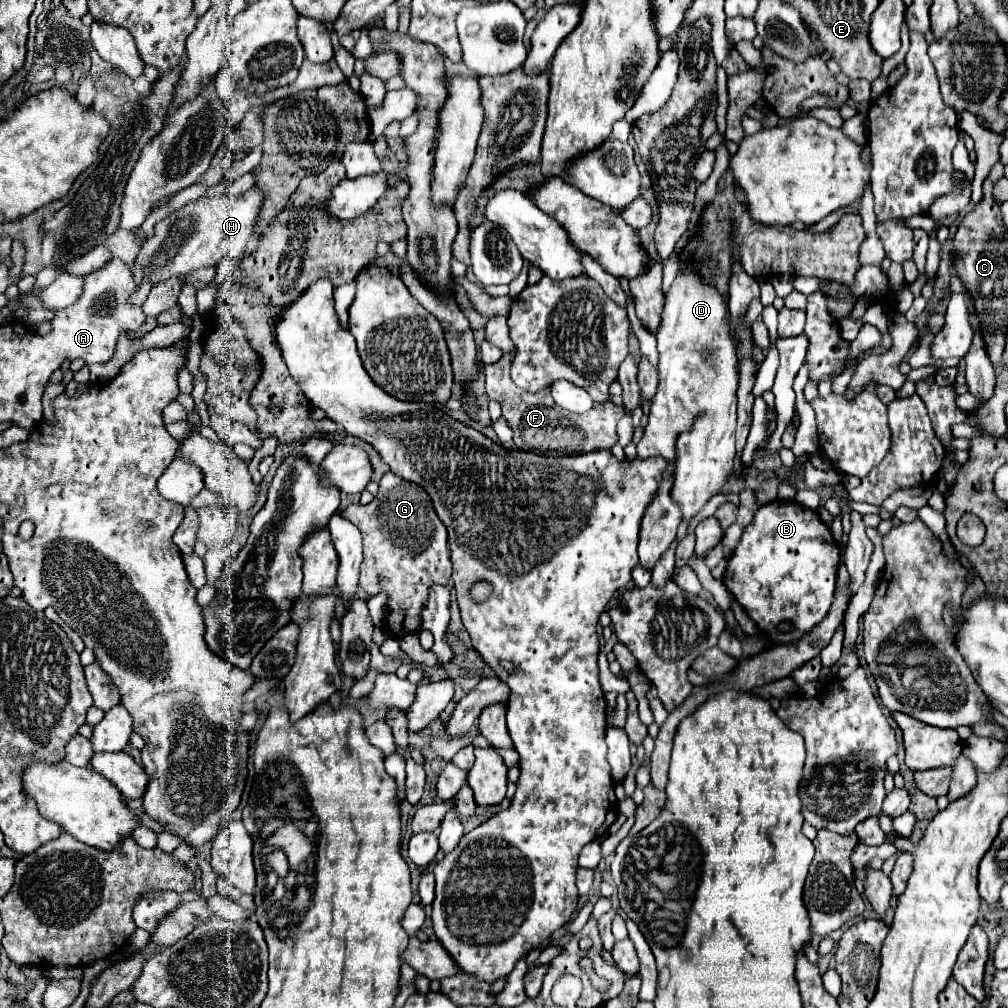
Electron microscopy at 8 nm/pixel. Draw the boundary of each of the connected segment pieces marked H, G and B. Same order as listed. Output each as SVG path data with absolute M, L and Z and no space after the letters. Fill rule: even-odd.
M254 184L242 196L232 200L228 194L214 198L200 198L176 210L172 216L160 220L154 228L154 236L148 238L138 254L138 262L144 266L144 274L154 284L170 276L186 276L196 268L216 266L222 258L240 256L254 236L258 226L258 212L262 212L262 190Z
M386 472L380 480L380 490L368 506L352 504L342 516L358 526L364 540L364 560L360 566L360 588L366 594L378 592L380 586L388 594L386 624L394 638L416 632L420 624L420 610L426 604L428 586L448 584L452 574L448 530L438 518L428 498L428 492L408 480Z
M774 500L764 504L754 514L754 520L746 526L740 544L736 546L732 558L728 560L724 584L732 592L732 596L740 602L740 606L748 612L748 616L758 624L760 630L770 632L776 644L788 644L800 640L806 632L810 632L818 622L826 618L834 600L838 564L840 564L838 544L832 538L830 528L820 520L820 516L794 500L790 502ZM782 620L790 620L794 624L794 630L790 634L782 634L776 630L776 626Z

